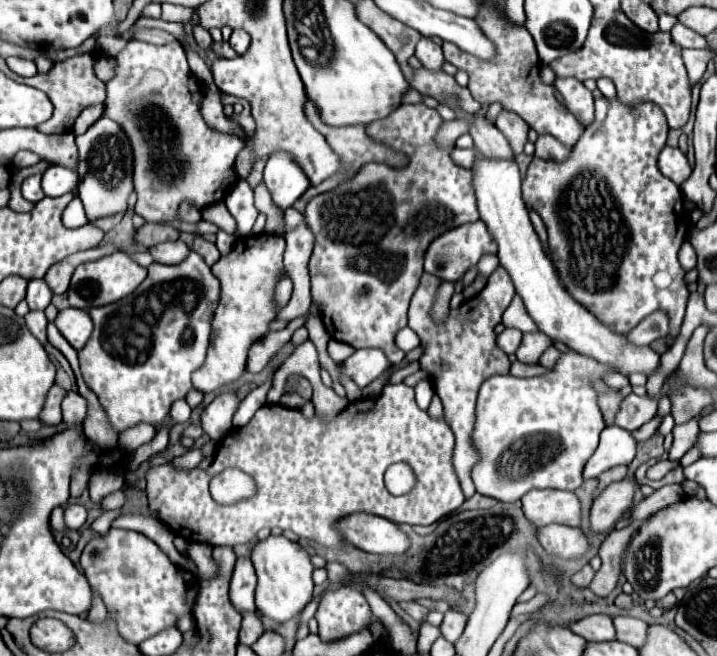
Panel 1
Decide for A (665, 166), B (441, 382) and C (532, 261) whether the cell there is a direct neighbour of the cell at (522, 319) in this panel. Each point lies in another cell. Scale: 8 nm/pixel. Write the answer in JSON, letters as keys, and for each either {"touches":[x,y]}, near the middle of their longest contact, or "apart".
{"A":"apart","B":{"touches":[507,307]},"C":{"touches":[527,310]}}

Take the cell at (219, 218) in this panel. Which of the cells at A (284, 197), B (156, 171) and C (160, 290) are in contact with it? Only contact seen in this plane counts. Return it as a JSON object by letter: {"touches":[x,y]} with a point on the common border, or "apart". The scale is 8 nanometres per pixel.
{"A":"apart","B":{"touches":[211,204]},"C":"apart"}

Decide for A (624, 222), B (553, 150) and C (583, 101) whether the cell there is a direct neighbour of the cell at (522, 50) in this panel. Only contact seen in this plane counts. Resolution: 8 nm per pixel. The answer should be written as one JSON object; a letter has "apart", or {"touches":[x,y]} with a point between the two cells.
{"A":{"touches":[578,140]},"B":{"touches":[557,140]},"C":{"touches":[574,116]}}

